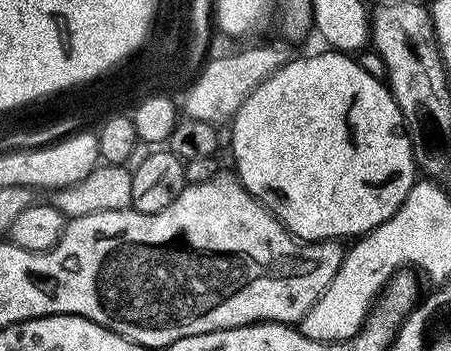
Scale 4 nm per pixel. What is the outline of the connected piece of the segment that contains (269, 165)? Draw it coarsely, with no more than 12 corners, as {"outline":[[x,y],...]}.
{"outline":[[287,61],[229,123],[300,241],[351,241],[417,182],[390,86]]}

